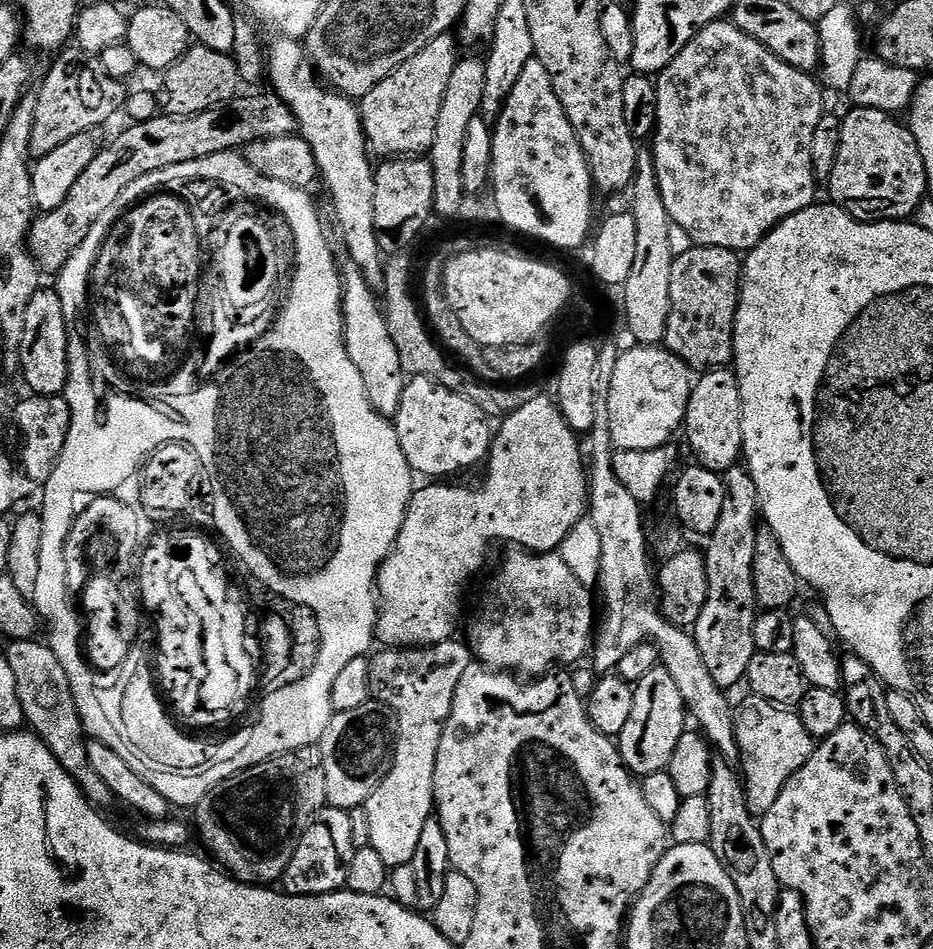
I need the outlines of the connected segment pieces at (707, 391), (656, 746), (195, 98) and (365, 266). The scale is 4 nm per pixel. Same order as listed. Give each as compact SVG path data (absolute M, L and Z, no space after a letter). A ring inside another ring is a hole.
M731 367L713 368L693 383L684 415L682 436L688 439L688 448L696 455L695 463L699 467L723 474L741 463L744 450L742 398L736 373Z
M662 666L650 670L650 674L635 685L635 690L634 711L626 722L626 730L622 730L618 738L618 747L628 771L643 778L667 769L674 746L678 746L678 738L686 731L686 709L682 694L678 694L678 685Z
M203 46L189 47L182 59L172 68L163 73L164 79L164 100L162 96L162 108L169 116L193 116L199 112L205 112L211 108L217 108L220 104L233 99L237 95L236 87L242 84L240 78L240 69L237 61L229 53L210 50Z
M276 38L268 56L266 52L266 76L272 79L271 91L280 96L292 112L299 135L304 137L310 150L314 150L316 171L332 195L332 212L344 235L344 244L352 259L349 261L360 269L365 282L372 289L383 289L385 257L382 255L380 236L374 226L376 173L368 140L364 137L359 107L349 97L341 96L321 83L299 40Z

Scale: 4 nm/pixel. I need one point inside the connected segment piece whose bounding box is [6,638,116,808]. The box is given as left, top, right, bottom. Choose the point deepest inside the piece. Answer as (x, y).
(48, 703)

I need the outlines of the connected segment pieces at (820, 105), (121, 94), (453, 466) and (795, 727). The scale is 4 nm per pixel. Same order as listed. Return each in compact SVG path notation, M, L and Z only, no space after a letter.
M727 19L718 20L715 24L708 24L698 33L655 77L656 93L658 94L658 114L656 115L656 131L650 140L650 151L654 158L658 186L662 190L662 202L666 202L666 210L670 214L673 225L680 228L689 236L693 245L705 248L706 246L722 246L731 252L747 254L752 251L766 234L770 234L786 218L798 214L802 210L817 203L816 187L818 181L814 174L814 166L810 162L810 146L814 142L814 130L818 122L826 114L824 96L821 85L812 81L813 77L806 72L800 72L794 66L788 65L780 57L758 43L750 34L738 30L736 25Z
M57 55L44 85L38 88L36 97L36 117L34 118L34 138L32 155L39 158L50 154L50 150L62 146L74 134L82 134L91 128L100 128L126 104L125 85L112 80L99 71L91 72L80 64L71 64L66 57Z
M413 376L405 383L402 402L398 406L394 417L394 427L398 446L402 454L406 454L406 462L412 468L413 473L420 472L424 478L452 478L455 472L463 468L472 468L476 463L487 461L488 451L492 448L494 435L493 421L470 398L462 398L462 394L454 394L446 386L434 382L425 376Z
M745 695L745 700L738 704L736 717L736 737L740 750L739 767L742 769L744 789L748 795L748 808L753 816L763 818L766 810L774 806L782 786L812 756L814 737L802 726L799 711L772 704L760 696Z

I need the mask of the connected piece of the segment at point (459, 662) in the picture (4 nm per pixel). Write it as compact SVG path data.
M453 638L428 648L388 648L368 661L371 699L390 705L396 716L396 753L388 773L363 807L370 825L368 847L378 850L390 870L411 864L422 830L434 816L432 799L438 742L442 742L442 730L458 681L466 674L466 666L474 663L471 648L458 641Z

